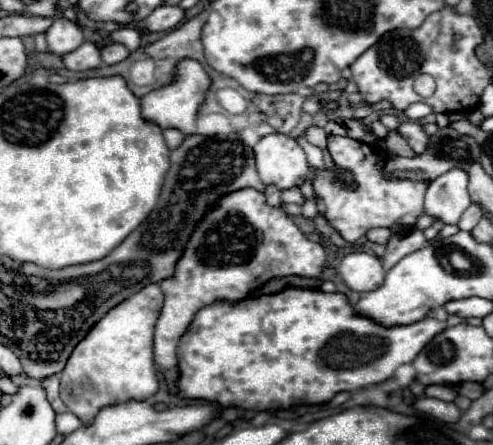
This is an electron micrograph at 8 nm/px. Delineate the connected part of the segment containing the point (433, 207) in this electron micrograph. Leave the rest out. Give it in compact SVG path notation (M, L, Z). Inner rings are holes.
M451 169L431 181L425 193L425 213L445 225L455 225L463 211L471 205L467 179L465 171Z

